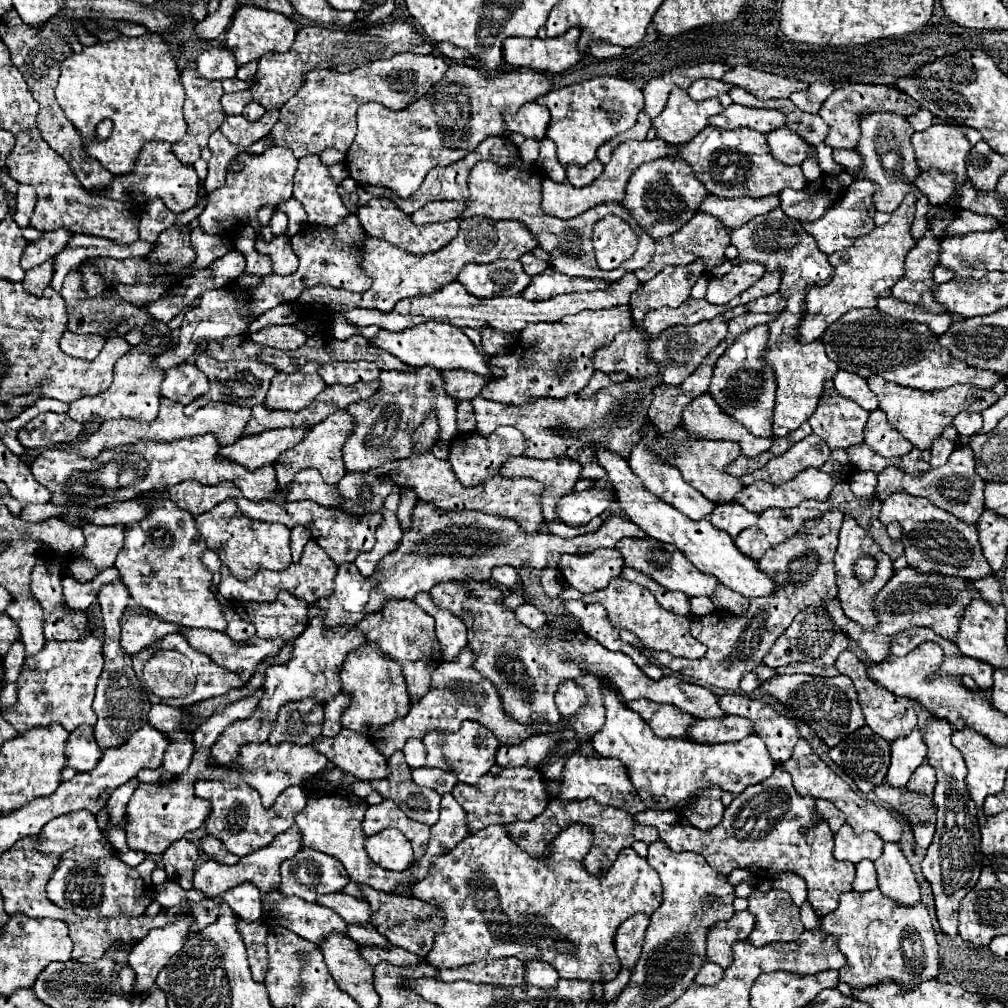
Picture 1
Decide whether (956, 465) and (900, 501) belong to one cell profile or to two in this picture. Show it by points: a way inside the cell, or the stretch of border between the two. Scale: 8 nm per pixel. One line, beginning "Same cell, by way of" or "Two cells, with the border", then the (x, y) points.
Two cells, with the border (882, 501), (886, 500), (892, 493), (903, 491), (913, 496), (928, 498), (935, 506), (942, 508)

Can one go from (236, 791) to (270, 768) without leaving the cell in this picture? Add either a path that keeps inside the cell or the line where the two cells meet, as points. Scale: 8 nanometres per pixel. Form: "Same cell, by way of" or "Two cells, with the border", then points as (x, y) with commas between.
Two cells, with the border (244, 781), (257, 790), (263, 806), (266, 807), (270, 807), (272, 803), (275, 803), (275, 800), (283, 790), (291, 786), (303, 786)

